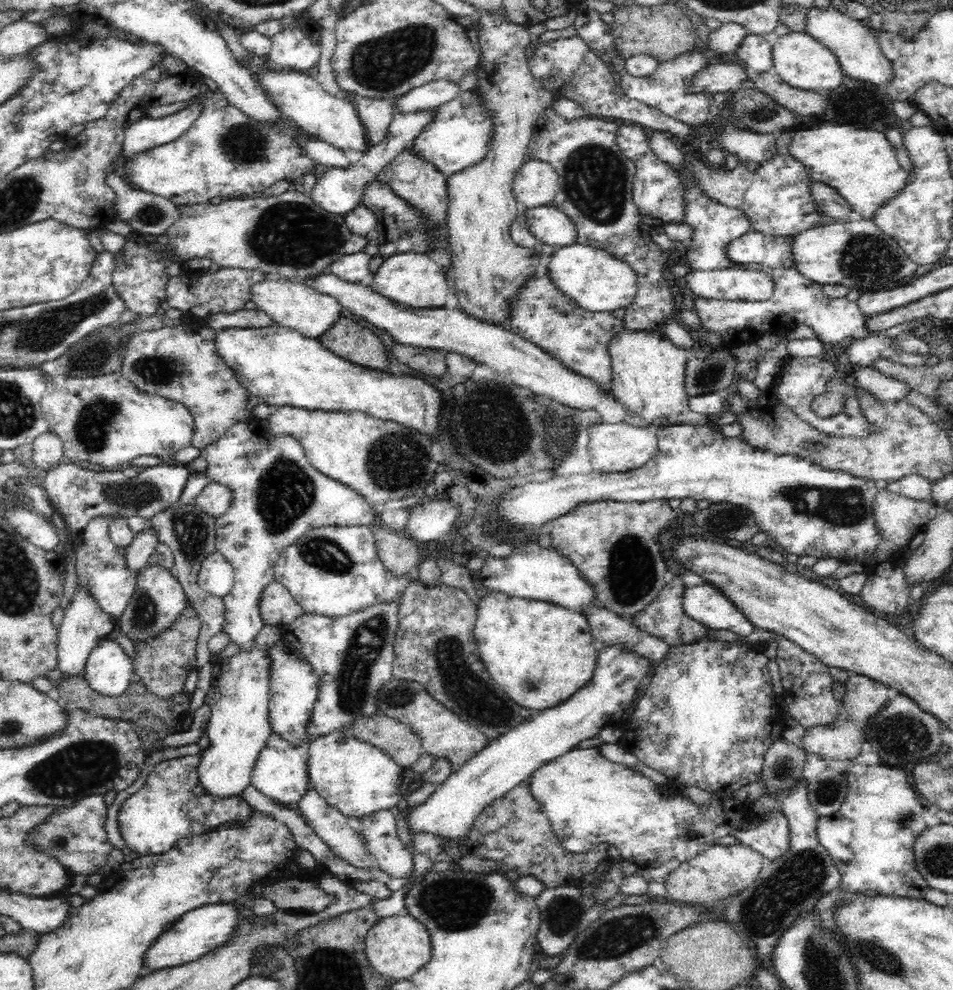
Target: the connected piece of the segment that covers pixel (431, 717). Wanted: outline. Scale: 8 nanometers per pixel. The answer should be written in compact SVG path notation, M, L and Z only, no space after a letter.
M392 677L377 690L375 699L378 714L407 724L420 737L421 754L429 754L434 759L447 758L452 762L453 771L474 758L491 741L477 726L472 726L436 701L418 682Z

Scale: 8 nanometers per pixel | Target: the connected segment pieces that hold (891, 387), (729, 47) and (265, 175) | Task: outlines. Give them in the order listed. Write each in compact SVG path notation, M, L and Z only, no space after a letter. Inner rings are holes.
M860 367L854 373L857 387L879 399L904 399L910 394L910 385L904 381L888 377L872 367Z
M723 22L709 34L708 48L720 58L732 56L749 32L740 23Z
M220 91L216 93L211 92L208 93L208 99L205 100L204 110L202 110L200 118L194 122L194 125L187 132L184 132L180 138L176 138L176 140L168 142L168 144L155 146L154 148L149 148L148 150L137 152L131 157L126 158L124 160L124 166L122 166L122 170L124 170L123 177L134 189L139 189L146 193L156 194L160 197L168 198L171 202L174 202L178 206L203 204L210 202L210 200L215 197L222 197L223 200L233 199L234 197L250 197L250 195L254 193L262 193L268 190L269 186L272 186L272 184L278 182L279 180L290 180L294 182L294 180L304 176L304 174L307 174L308 172L311 174L314 173L314 170L316 170L315 162L312 162L307 156L304 156L304 153L298 148L298 145L295 144L296 138L294 138L294 134L295 130L293 130L293 128L270 128L260 125L260 123L252 121L252 119L248 117L244 117L236 107L230 105L228 98L226 98L223 93Z

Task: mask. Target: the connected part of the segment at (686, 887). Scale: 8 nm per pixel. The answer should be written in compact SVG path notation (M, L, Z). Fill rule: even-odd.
M740 843L728 846L714 845L702 854L690 858L670 874L670 878L664 884L666 897L688 905L712 904L750 886L759 877L765 862L764 855L751 846Z

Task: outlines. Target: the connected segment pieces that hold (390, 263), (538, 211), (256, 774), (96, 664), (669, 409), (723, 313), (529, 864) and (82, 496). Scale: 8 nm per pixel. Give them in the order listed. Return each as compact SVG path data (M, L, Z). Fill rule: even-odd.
M413 252L394 254L382 262L373 274L373 280L369 286L398 305L406 305L413 309L445 307L444 302L448 298L446 273L445 267L439 266L427 255Z
M538 206L524 212L528 219L528 229L537 242L554 248L572 246L578 242L575 222L564 211L554 206Z
M272 734L266 746L260 751L260 756L252 769L251 785L268 798L279 801L281 804L298 803L306 796L310 788L307 750L306 744L295 747L277 734Z
M112 637L88 653L83 678L94 692L105 697L122 694L136 679L133 661Z
M624 330L608 345L612 363L612 384L608 392L620 403L620 406L632 417L645 422L646 426L664 428L672 425L708 423L711 416L700 415L692 411L686 390L686 364L694 357L694 349L682 349L674 345L663 332Z
M745 264L743 268L750 270L763 271L774 282L774 292L769 300L766 301L731 301L731 300L714 300L714 298L696 298L691 296L692 308L700 319L702 330L714 332L722 338L723 348L732 348L745 343L756 343L766 333L780 334L782 331L788 331L796 324L808 324L814 330L817 339L820 342L828 345L836 345L842 342L844 338L852 336L856 340L865 340L870 334L877 334L876 331L871 331L866 322L867 316L860 310L857 302L842 298L828 298L823 292L822 287L814 281L804 277L796 267L786 269L774 269L764 266L764 264Z
M530 777L487 804L473 820L463 841L469 854L498 862L520 877L530 874L546 889L572 885L574 878L590 872L600 860L605 859L610 847L608 843L600 843L584 852L566 850L556 837L540 802L532 795Z
M72 461L50 467L41 480L52 508L62 516L73 536L97 516L150 518L156 512L180 501L191 472L192 468L189 466L167 463L143 468L134 478L128 478L122 472L112 470L100 472Z

